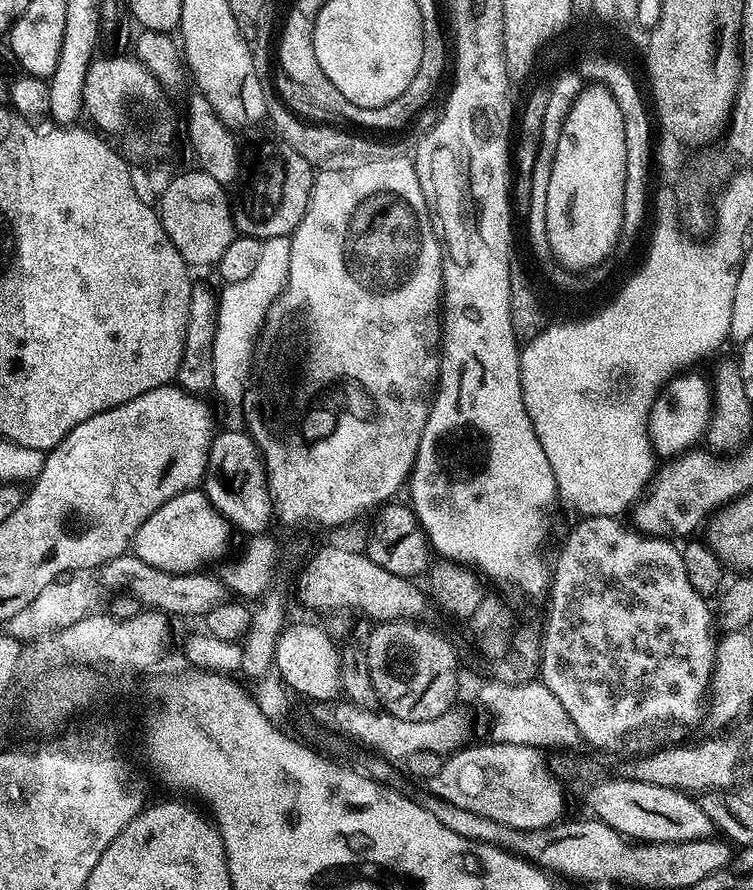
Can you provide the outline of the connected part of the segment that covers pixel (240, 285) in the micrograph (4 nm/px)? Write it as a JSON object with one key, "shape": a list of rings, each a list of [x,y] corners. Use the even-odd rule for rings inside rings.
{"shape":[[[279,236],[262,242],[261,257],[253,272],[244,281],[225,285],[218,296],[217,308],[219,318],[216,323],[214,338],[214,388],[216,394],[226,399],[226,418],[223,427],[229,430],[243,431],[246,426],[242,388],[251,377],[260,331],[264,326],[265,316],[270,306],[276,301],[278,294],[285,288],[288,281],[289,246],[291,237]]]}

